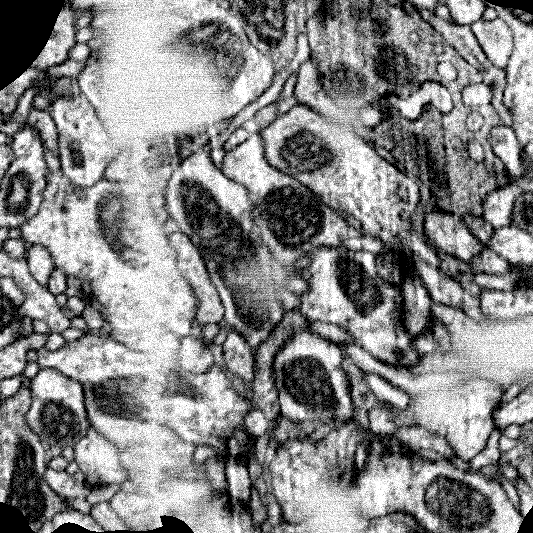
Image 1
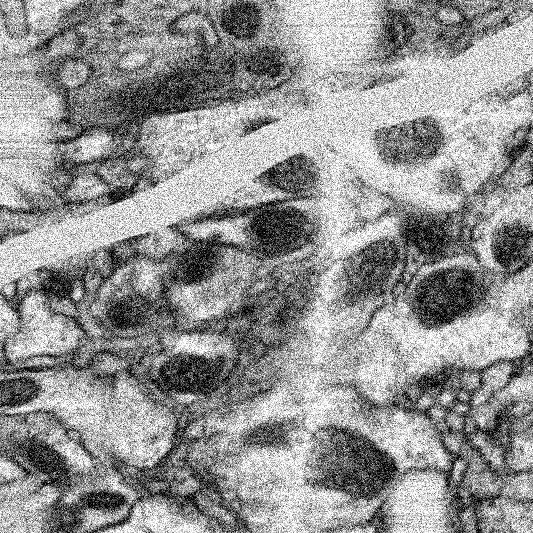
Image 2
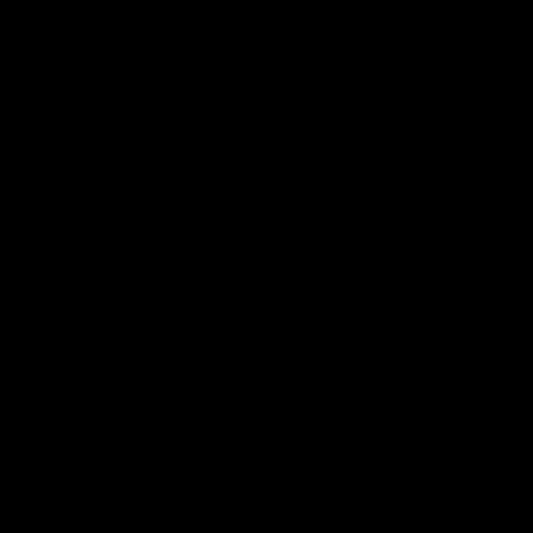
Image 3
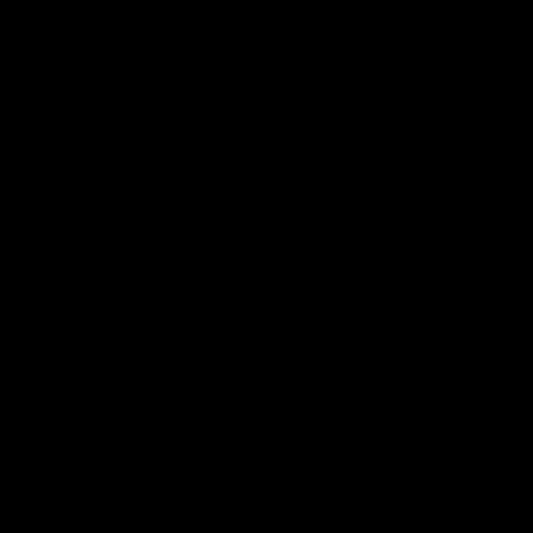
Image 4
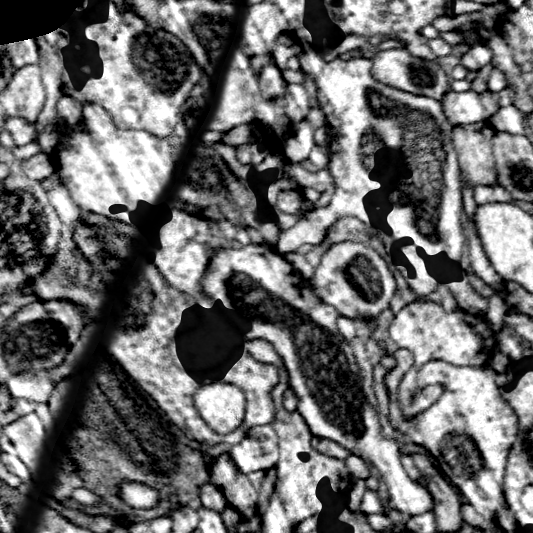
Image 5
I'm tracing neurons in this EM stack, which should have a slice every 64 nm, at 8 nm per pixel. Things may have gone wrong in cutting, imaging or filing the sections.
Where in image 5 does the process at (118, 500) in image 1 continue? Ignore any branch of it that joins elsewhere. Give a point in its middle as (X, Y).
(520, 170)

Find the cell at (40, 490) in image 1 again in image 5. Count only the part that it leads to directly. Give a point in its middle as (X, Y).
(517, 40)

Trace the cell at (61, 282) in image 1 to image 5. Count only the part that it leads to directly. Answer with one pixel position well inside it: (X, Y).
(271, 80)

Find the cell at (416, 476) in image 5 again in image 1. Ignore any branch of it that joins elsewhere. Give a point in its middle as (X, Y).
(462, 414)

